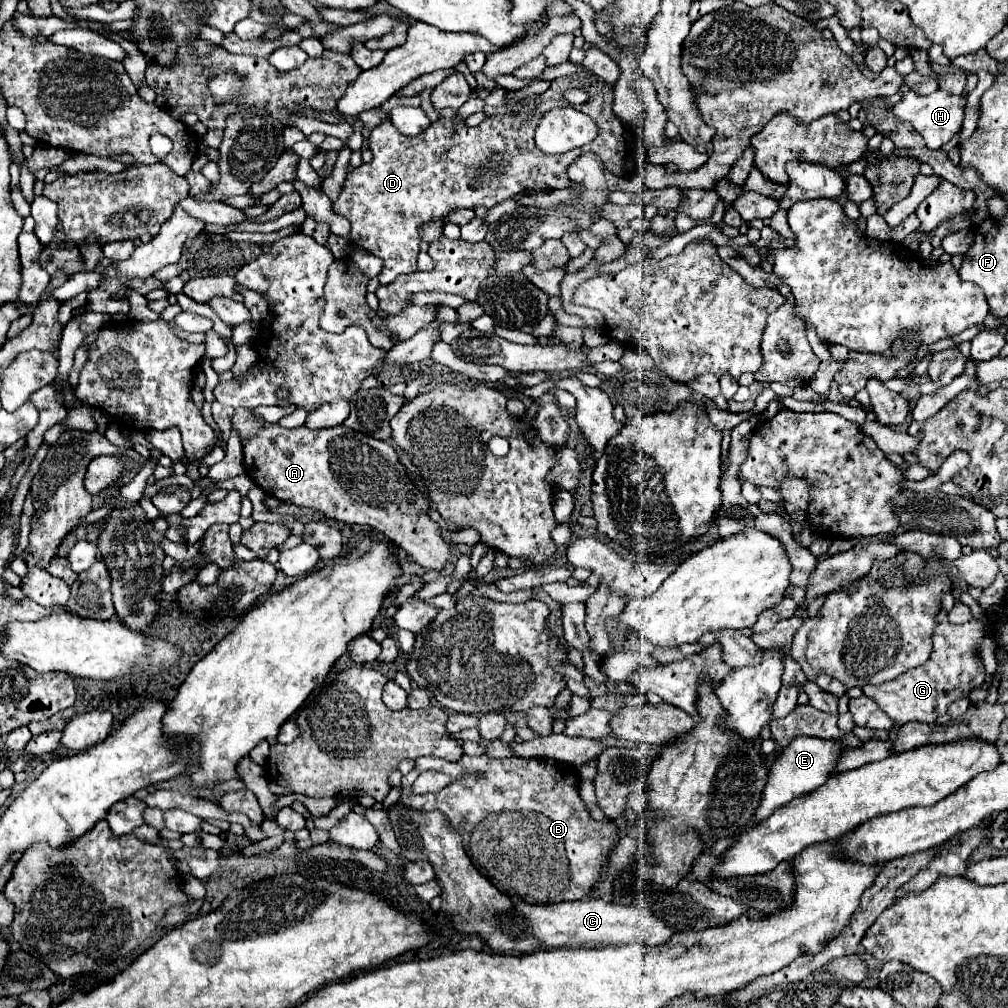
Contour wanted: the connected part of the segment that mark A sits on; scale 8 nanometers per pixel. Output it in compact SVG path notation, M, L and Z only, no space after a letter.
M264 423L256 437L242 439L242 447L246 475L268 495L284 503L316 509L348 525L378 529L420 567L444 569L450 545L440 537L438 523L426 517L426 495L412 485L388 443L344 425L330 429L286 429L280 423Z

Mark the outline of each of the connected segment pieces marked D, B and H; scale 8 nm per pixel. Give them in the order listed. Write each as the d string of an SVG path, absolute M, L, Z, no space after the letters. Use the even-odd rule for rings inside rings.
M578 73L554 79L546 93L528 103L526 111L520 111L518 115L494 115L476 127L468 127L462 117L438 119L418 137L402 137L390 121L374 127L369 136L372 161L348 173L338 199L332 201L332 209L334 213L348 217L352 223L348 243L366 249L384 261L378 275L380 285L388 285L396 277L418 269L420 227L424 223L446 221L456 209L492 209L504 199L528 189L564 189L568 185L568 165L588 151L596 153L610 173L622 177L626 173L628 151L627 146L624 149L624 127L612 111L612 89L602 83L582 85L588 83L588 77L594 75ZM572 87L584 87L590 93L588 103L574 107L596 121L598 137L564 155L542 153L534 145L534 129L540 115L546 115L554 107L568 105L562 99L562 93ZM534 105L538 105L540 113L530 115Z
M464 755L460 761L450 763L438 757L418 757L414 769L402 777L402 795L400 801L408 807L430 811L440 809L452 825L462 835L462 845L472 859L474 867L492 883L498 891L506 893L510 899L548 905L558 901L576 901L590 893L592 885L598 879L600 867L606 861L608 851L616 843L616 825L614 821L598 823L590 817L586 805L578 795L578 777L576 767L548 759L548 757L510 757L510 759L492 759L488 755L470 757ZM422 771L440 771L454 781L438 793L414 795L412 783Z
M940 89L928 97L920 97L920 95L908 91L902 97L902 101L894 105L894 115L900 121L908 121L914 127L914 131L918 131L922 135L926 147L940 149L944 143L948 143L952 139L952 135L956 131L962 129L964 107L966 107L964 97L954 97L954 95L948 95L946 91L940 91Z

